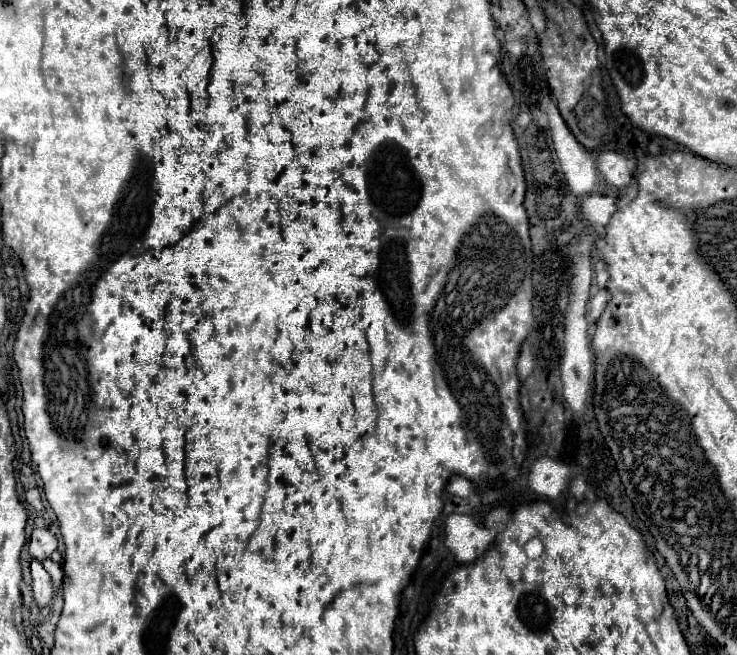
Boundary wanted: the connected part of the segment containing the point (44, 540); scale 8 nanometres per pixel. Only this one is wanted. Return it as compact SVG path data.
M34 529L32 537L30 537L30 545L28 545L28 553L32 559L38 559L38 561L44 561L48 559L58 547L58 541L56 537L48 531L48 529Z

